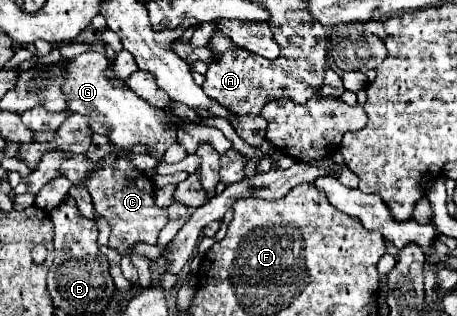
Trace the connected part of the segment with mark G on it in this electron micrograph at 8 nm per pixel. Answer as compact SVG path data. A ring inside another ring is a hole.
M85 52L67 60L65 82L61 86L61 92L65 94L65 100L67 100L67 108L71 112L83 114L89 120L91 128L97 134L105 134L115 146L133 148L137 144L143 144L149 148L149 154L161 162L165 150L171 144L175 144L175 132L165 130L170 129L174 124L161 108L147 104L129 88L115 86L105 76L107 66L109 62L105 52Z

